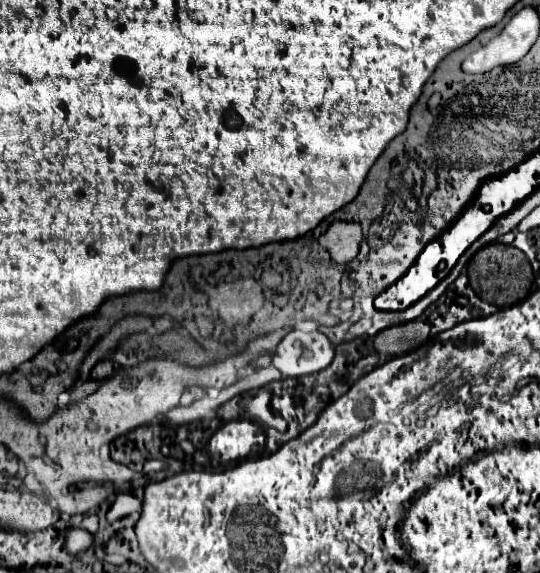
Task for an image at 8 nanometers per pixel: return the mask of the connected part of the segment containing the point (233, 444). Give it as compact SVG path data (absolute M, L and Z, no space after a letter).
M239 419L225 423L209 439L209 455L219 463L247 459L253 445L265 443L265 431L253 421Z

